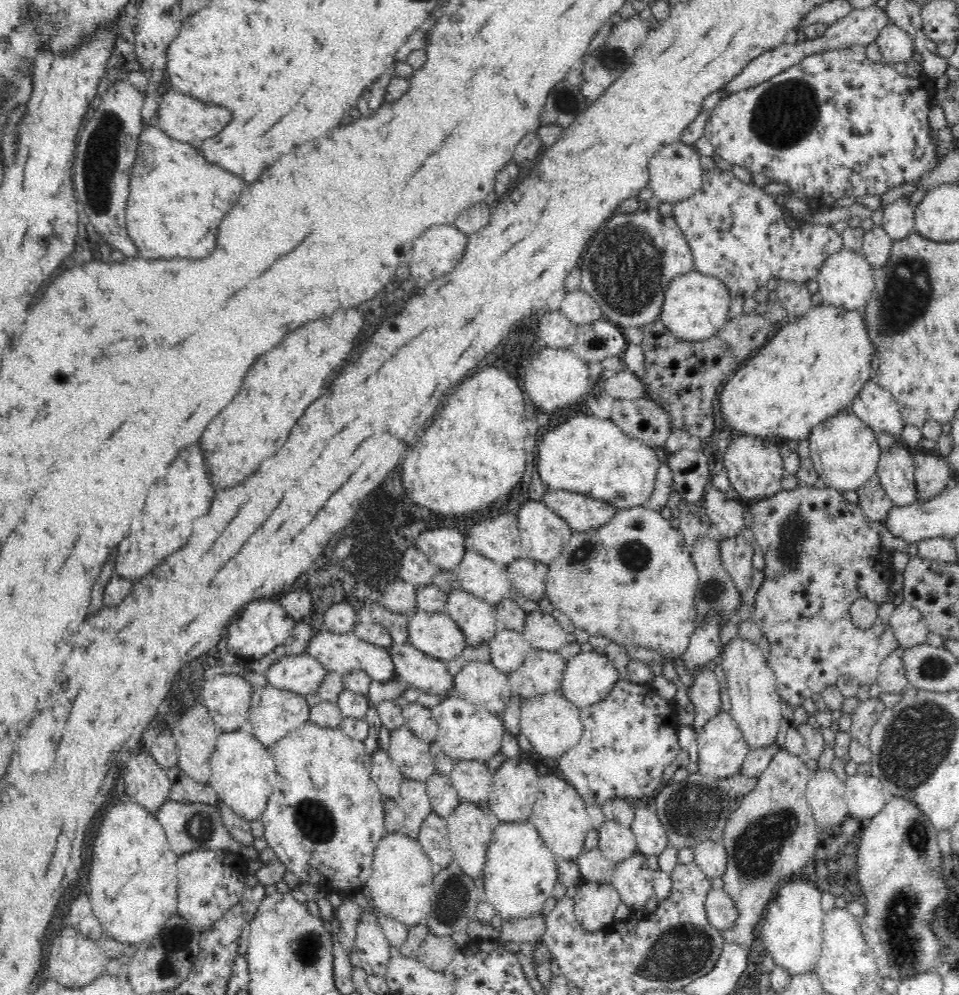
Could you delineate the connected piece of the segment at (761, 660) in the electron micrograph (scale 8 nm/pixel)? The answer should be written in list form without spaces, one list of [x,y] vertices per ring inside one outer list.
[[[735,637],[723,646],[721,657],[731,702],[730,715],[738,723],[750,749],[770,746],[778,736],[783,712],[776,688],[776,675],[766,661],[767,654],[758,645]]]

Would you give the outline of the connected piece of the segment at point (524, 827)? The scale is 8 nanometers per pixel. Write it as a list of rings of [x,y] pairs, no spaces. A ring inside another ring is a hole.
[[[495,822],[483,880],[481,897],[503,919],[537,916],[558,883],[557,860],[530,822]]]

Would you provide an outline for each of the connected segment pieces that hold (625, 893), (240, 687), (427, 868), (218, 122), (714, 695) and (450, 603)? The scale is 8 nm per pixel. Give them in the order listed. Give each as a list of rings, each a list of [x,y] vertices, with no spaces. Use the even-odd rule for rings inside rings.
[[[630,855],[613,866],[610,885],[618,891],[622,903],[636,911],[644,909],[649,898],[654,896],[653,870],[648,866],[646,855]]]
[[[222,674],[222,676],[216,676],[206,682],[204,698],[200,702],[209,710],[218,732],[232,732],[248,728],[253,689],[249,680],[246,682],[244,678],[234,676],[234,674]]]
[[[402,831],[388,833],[374,850],[372,874],[363,888],[368,889],[373,904],[382,914],[407,926],[418,925],[433,906],[436,872],[437,869],[416,839]]]
[[[168,90],[159,104],[154,122],[164,134],[173,138],[174,141],[187,142],[198,147],[202,140],[212,138],[224,130],[224,126],[232,120],[232,112],[226,106],[208,106],[192,96],[180,94],[177,90]]]
[[[698,667],[694,672],[694,682],[688,687],[687,695],[690,702],[694,704],[695,718],[690,727],[694,727],[696,733],[713,716],[716,716],[720,708],[720,683],[714,671],[708,667]]]
[[[450,589],[447,593],[444,612],[462,629],[466,646],[489,643],[498,631],[495,606],[464,589]]]

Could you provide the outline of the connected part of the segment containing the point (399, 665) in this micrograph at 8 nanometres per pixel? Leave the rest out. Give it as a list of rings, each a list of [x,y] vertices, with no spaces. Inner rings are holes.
[[[408,642],[393,643],[388,651],[396,677],[404,679],[408,686],[429,694],[452,696],[454,677],[448,672],[446,662],[424,654]]]

